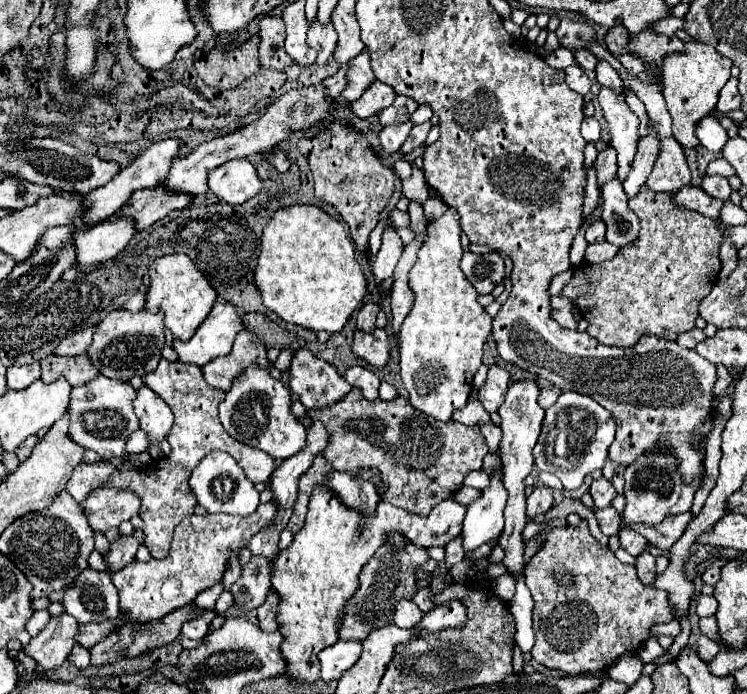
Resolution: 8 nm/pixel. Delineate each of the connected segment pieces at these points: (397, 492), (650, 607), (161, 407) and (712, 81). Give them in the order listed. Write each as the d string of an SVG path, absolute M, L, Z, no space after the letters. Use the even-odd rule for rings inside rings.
M353 388L341 402L331 408L321 408L309 412L313 420L321 420L331 434L331 442L325 450L325 458L335 466L335 470L345 470L349 474L359 474L361 468L379 468L379 482L377 490L379 496L407 512L427 516L433 506L441 500L447 500L455 494L455 486L463 484L465 476L473 470L479 470L483 464L485 454L489 452L485 444L485 436L479 426L465 426L455 420L439 422L421 410L415 410L407 398L397 396L391 402L383 400L365 400L359 388Z
M583 520L579 526L553 528L547 534L543 548L525 566L525 582L535 600L533 608L535 646L531 650L531 656L545 668L561 670L565 674L585 674L611 666L615 658L623 656L625 652L637 650L649 638L651 626L669 622L673 618L667 602L667 592L639 582L635 566L619 562L617 556L607 546L599 544L591 536L587 520ZM555 574L567 574L573 578L573 582L561 584L555 578Z
M141 386L137 390L135 398L135 414L141 422L141 430L147 432L149 448L159 448L159 444L167 438L167 430L171 430L173 414L171 408L153 394L147 386Z
M695 40L685 42L683 54L667 54L667 58L663 58L663 96L673 120L673 134L681 146L699 146L695 124L717 106L719 90L731 78L731 66L731 60L721 56L713 46Z

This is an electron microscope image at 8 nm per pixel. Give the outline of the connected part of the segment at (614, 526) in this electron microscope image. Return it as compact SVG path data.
M613 506L603 508L603 510L595 510L595 518L597 518L599 528L605 536L613 536L619 532L619 514Z

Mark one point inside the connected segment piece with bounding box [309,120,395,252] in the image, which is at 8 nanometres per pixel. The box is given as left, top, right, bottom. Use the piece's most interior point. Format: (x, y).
(347, 174)

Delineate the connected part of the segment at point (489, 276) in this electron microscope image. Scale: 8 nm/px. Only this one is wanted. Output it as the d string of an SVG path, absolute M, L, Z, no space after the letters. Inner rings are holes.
M467 250L461 258L461 270L479 294L491 294L505 278L505 260L497 252L473 254Z

